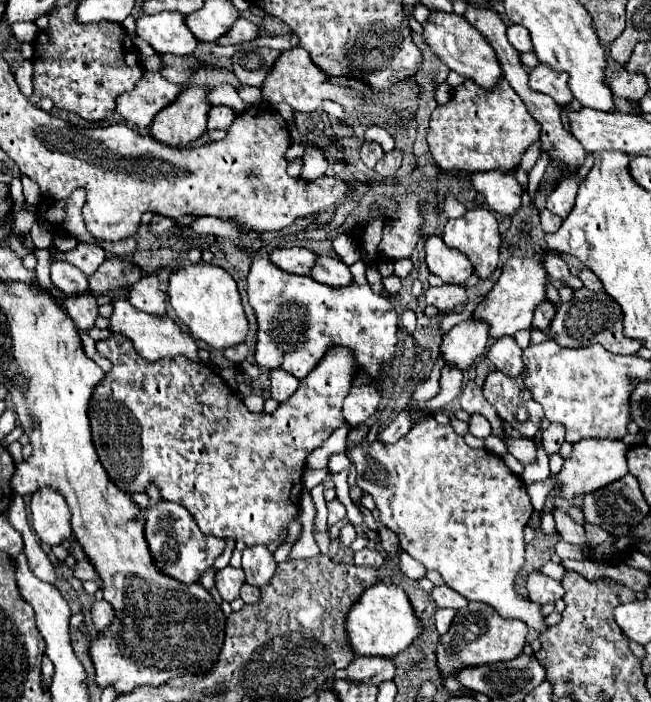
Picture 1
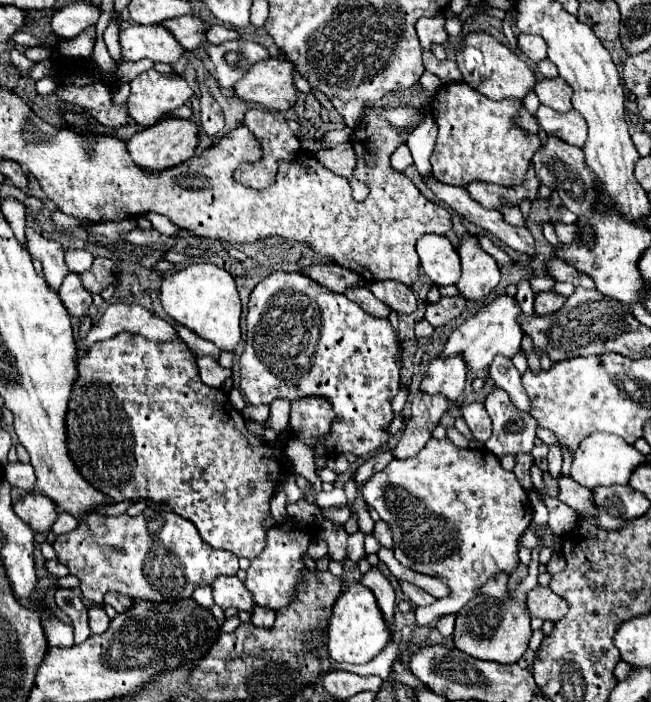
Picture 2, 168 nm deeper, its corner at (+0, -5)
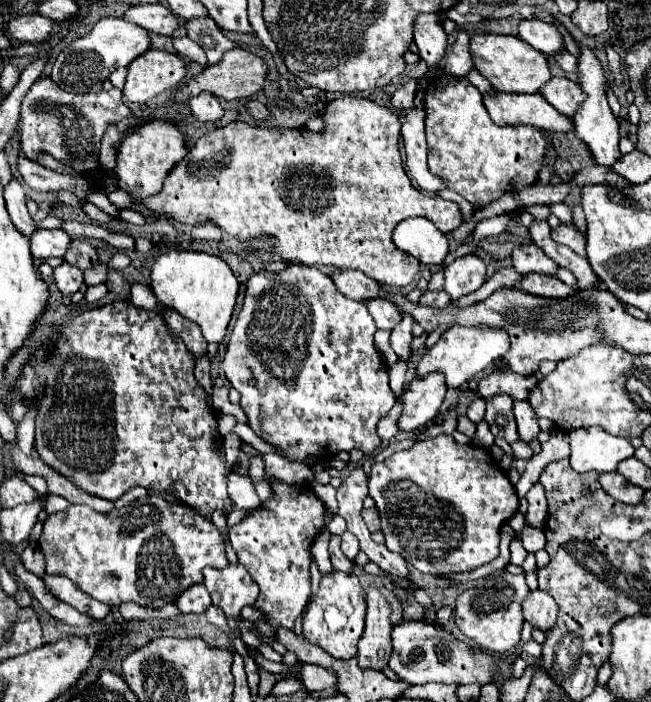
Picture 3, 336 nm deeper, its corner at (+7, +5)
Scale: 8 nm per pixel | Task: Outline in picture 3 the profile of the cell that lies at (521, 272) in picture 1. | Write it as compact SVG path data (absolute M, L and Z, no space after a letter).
M453 326L447 332L443 332L441 340L429 348L417 366L417 378L423 378L431 372L441 372L445 376L447 388L459 388L465 382L469 382L475 374L485 370L491 362L501 358L509 350L509 336L505 330L489 330L483 326L465 328L465 326Z

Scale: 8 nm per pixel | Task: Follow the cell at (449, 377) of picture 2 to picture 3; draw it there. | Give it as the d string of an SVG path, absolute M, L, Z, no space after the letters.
M429 374L421 380L415 378L401 394L403 412L397 420L399 430L411 432L433 420L445 398L445 392L445 378L441 374Z

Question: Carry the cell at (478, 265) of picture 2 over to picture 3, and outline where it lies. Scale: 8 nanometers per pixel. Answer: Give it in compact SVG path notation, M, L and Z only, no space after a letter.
M467 254L453 260L445 268L445 284L443 290L451 296L451 300L459 300L485 284L485 264L479 256Z

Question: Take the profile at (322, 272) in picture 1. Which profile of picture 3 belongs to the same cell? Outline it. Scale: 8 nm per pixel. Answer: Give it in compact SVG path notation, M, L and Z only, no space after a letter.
M381 298L369 300L369 302L365 302L365 306L369 308L369 314L373 316L377 328L381 328L381 330L389 330L391 332L401 322L399 310L387 300L381 300Z

